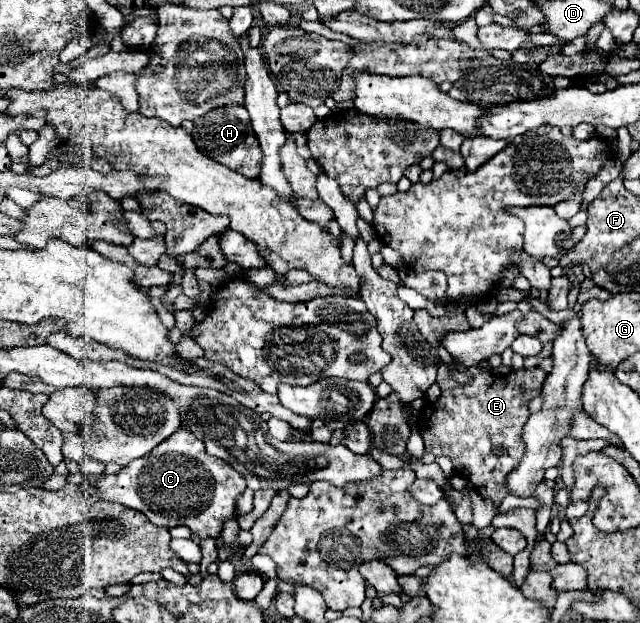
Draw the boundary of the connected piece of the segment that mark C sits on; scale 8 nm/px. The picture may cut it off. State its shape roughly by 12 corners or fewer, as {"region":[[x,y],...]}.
{"region":[[183,428],[97,482],[157,526],[219,538],[245,488]]}

